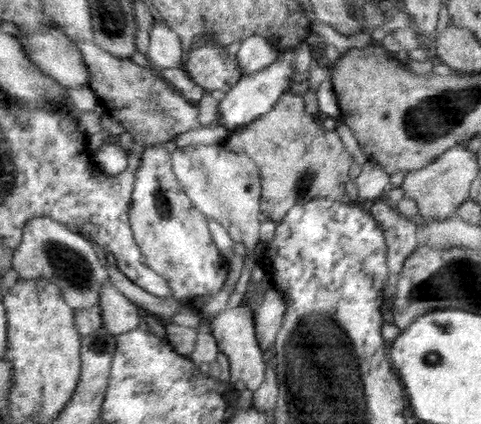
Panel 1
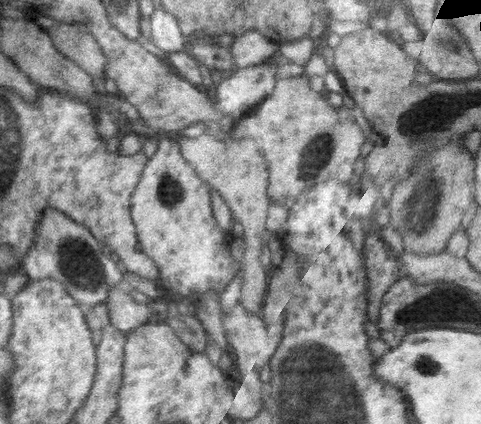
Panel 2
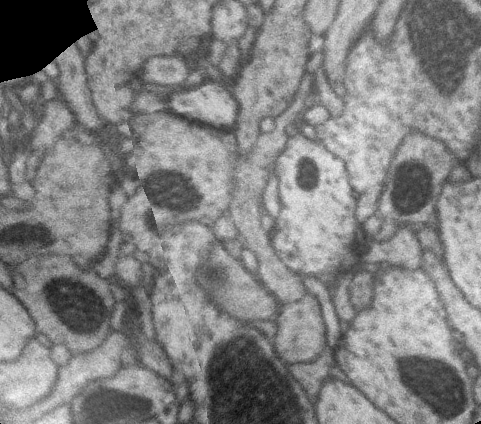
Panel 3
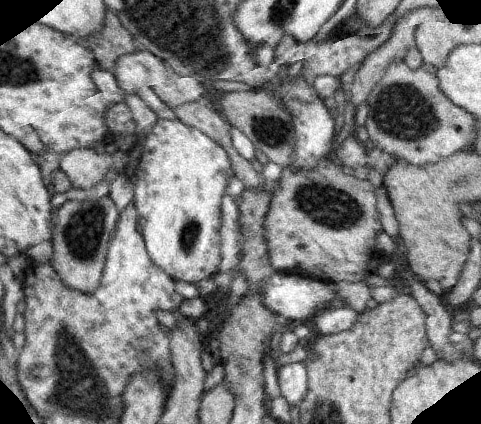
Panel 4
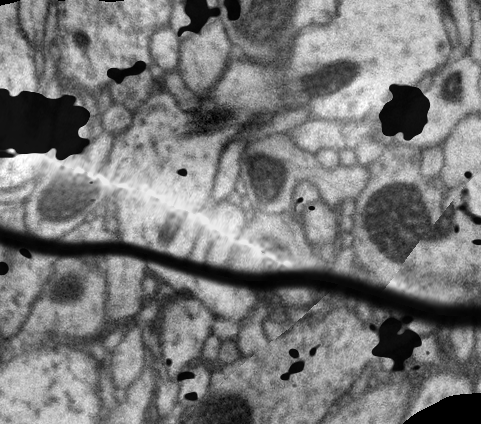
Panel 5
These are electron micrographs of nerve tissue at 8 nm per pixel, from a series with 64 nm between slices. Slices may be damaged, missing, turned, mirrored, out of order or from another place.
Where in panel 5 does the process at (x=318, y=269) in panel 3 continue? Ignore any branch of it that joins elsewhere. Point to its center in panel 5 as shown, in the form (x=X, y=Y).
(x=388, y=32)

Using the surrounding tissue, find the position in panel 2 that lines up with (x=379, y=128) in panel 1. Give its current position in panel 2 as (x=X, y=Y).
(x=390, y=104)

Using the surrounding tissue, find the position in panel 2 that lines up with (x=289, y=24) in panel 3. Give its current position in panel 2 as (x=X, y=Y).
(x=125, y=58)

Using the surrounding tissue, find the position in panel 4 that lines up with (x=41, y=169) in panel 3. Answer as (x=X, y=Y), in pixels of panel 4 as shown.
(x=469, y=255)

